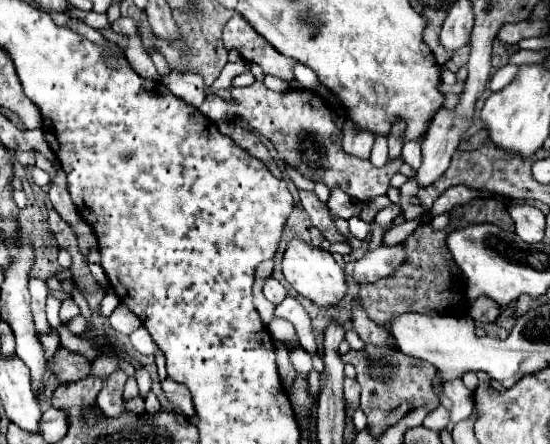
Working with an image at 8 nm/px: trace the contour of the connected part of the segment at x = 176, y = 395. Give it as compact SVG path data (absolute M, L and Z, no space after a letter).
M155 349L155 365L157 365L157 371L159 371L159 379L161 379L161 387L167 395L167 399L179 409L183 411L187 417L195 417L195 407L193 407L193 399L191 399L191 393L185 385L181 383L175 383L167 371L165 371L165 357L159 349Z

